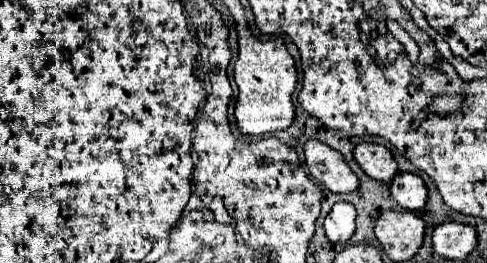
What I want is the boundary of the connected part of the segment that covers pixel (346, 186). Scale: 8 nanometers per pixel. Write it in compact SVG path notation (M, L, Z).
M308 141L304 147L306 165L310 175L316 177L332 193L350 193L356 191L360 179L348 167L344 157L332 147L320 141Z

